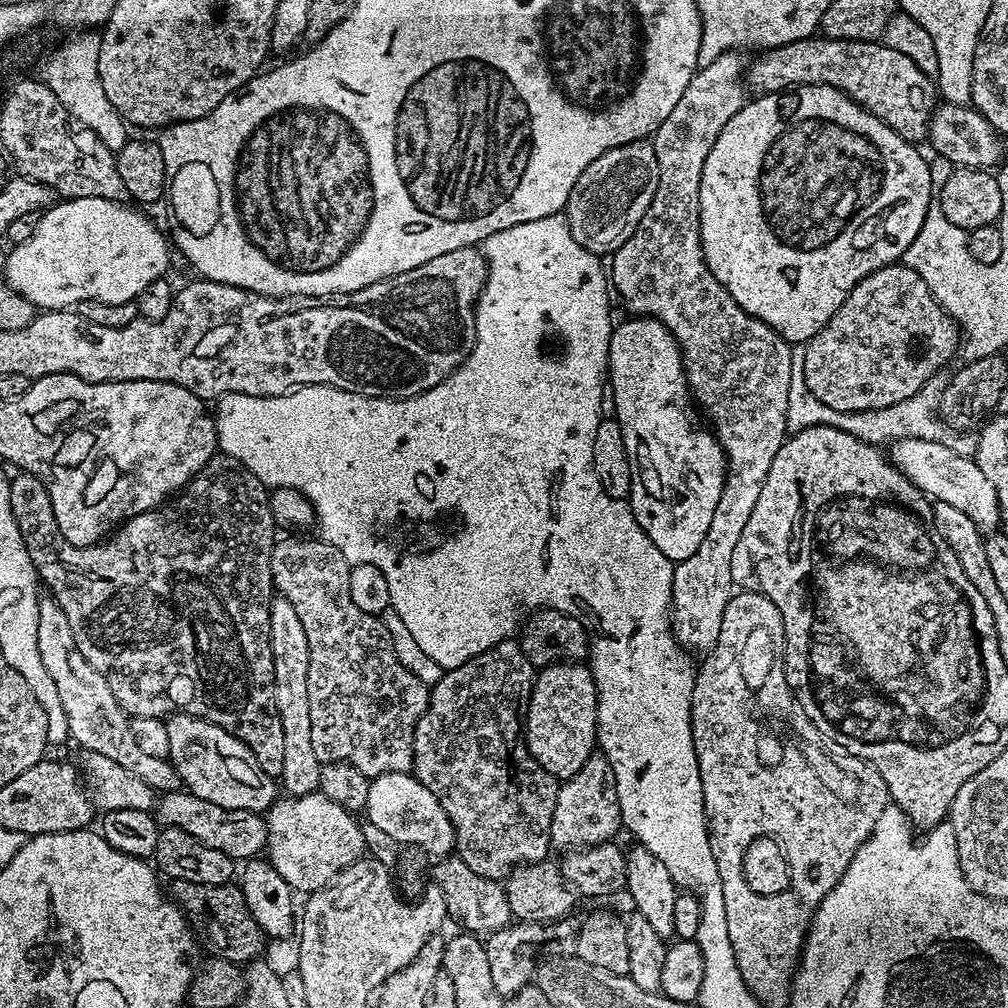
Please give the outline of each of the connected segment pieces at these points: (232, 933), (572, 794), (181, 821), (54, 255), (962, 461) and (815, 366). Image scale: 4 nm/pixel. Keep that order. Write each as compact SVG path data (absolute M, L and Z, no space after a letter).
M172 880L170 886L171 899L179 904L184 917L201 945L208 944L212 956L221 956L230 962L243 965L261 955L266 943L264 931L250 914L250 906L246 906L244 890L239 883L199 884L198 882L182 882Z
M593 754L586 758L578 774L560 784L560 789L554 802L554 818L550 822L550 838L553 845L560 850L573 848L589 848L594 844L606 844L613 839L616 831L621 831L620 807L618 806L618 790L614 770L610 762L602 754Z
M187 790L163 793L154 805L154 815L157 824L186 830L186 834L194 834L198 842L222 850L222 854L231 856L236 862L259 857L268 842L268 821L261 813L214 806L214 802L206 802L206 798L198 798Z
M74 198L73 200L64 200L63 202L53 203L52 207L47 209L41 215L38 222L38 230L34 230L34 234L30 234L30 238L26 242L15 245L11 249L12 253L4 260L4 276L8 287L12 288L18 294L24 296L40 310L68 310L73 306L80 304L84 300L97 300L98 302L106 302L107 304L117 304L118 302L130 302L135 300L136 296L142 294L146 286L154 282L156 279L163 277L168 268L168 244L170 248L170 240L167 235L160 233L160 228L148 216L143 216L135 207L127 208L127 203L119 200L107 200L106 198Z
M927 438L894 440L890 449L892 464L903 476L910 478L925 496L962 510L982 530L996 530L1001 527L998 494L994 494L994 486L990 486L986 474L978 470L972 456L963 456L943 442L934 442Z
M903 262L887 264L885 268L875 268L870 275L862 278L862 282L858 282L858 286L849 288L846 298L842 302L842 306L838 306L838 310L834 310L834 318L830 318L830 322L826 322L826 326L822 326L822 330L818 330L818 334L814 334L814 338L810 338L807 344L803 345L804 352L804 384L808 387L808 392L820 404L825 404L829 408L829 413L847 413L858 411L870 411L872 409L884 409L886 406L894 406L898 402L906 402L906 398L911 395L918 394L918 390L922 390L922 386L927 380L933 379L937 375L936 372L952 355L957 355L958 349L962 344L962 333L959 324L953 320L952 315L942 307L936 299L933 298L932 292L926 286L926 282L913 268L907 268Z

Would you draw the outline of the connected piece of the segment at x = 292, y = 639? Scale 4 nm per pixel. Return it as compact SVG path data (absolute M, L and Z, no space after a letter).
M276 594L272 597L269 612L274 700L282 722L282 746L286 746L282 774L278 780L287 795L305 796L319 789L321 766L320 759L314 754L314 742L310 742L310 694L306 690L310 674L310 646L306 642L306 630L302 630L297 611L284 596Z

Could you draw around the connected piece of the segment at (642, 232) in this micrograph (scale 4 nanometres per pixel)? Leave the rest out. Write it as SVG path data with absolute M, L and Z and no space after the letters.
M733 50L721 56L711 57L707 61L708 65L705 63L703 67L692 75L690 86L686 86L686 94L682 94L682 98L678 98L678 106L674 106L674 110L670 110L670 118L666 118L666 122L662 122L662 126L658 126L658 130L650 140L650 143L654 146L654 154L658 158L658 170L660 171L658 174L658 190L654 190L654 198L650 202L650 206L646 206L646 214L642 214L634 234L630 234L630 238L626 238L626 242L622 242L620 249L611 253L610 256L610 261L612 260L612 268L610 264L610 284L614 289L615 295L616 292L620 295L621 302L629 308L629 313L633 317L652 317L660 322L674 337L680 348L685 378L688 380L691 397L698 405L699 411L706 417L706 420L706 415L708 415L709 421L707 420L707 423L710 425L711 431L724 451L724 485L722 486L722 494L718 498L718 507L712 512L710 526L704 528L704 537L700 545L698 545L698 550L694 550L694 554L690 554L690 558L679 561L672 570L672 606L670 609L672 634L675 636L677 644L691 650L693 653L700 652L699 654L707 653L708 649L716 645L718 630L722 630L722 614L726 610L729 598L734 595L734 585L732 583L732 575L730 574L730 558L734 558L734 546L738 546L738 538L742 535L742 529L746 527L750 513L754 511L754 502L758 502L758 494L762 494L762 482L766 478L766 474L770 474L770 462L774 462L778 450L784 445L784 441L789 435L786 416L788 408L793 403L793 345L789 344L787 340L782 339L773 328L766 326L766 322L746 314L742 310L742 306L738 306L738 302L734 302L734 298L730 298L726 286L722 286L714 278L714 274L710 274L710 270L704 261L704 250L700 239L700 203L698 202L698 194L700 193L700 175L702 174L702 166L706 160L706 154L710 152L710 146L714 146L714 142L718 138L718 134L726 126L726 122L730 122L730 118L734 118L734 114L738 114L738 110L743 108L746 103L746 95L744 96L746 84L742 79L746 72L746 60L743 60L739 55L741 55L739 51Z

